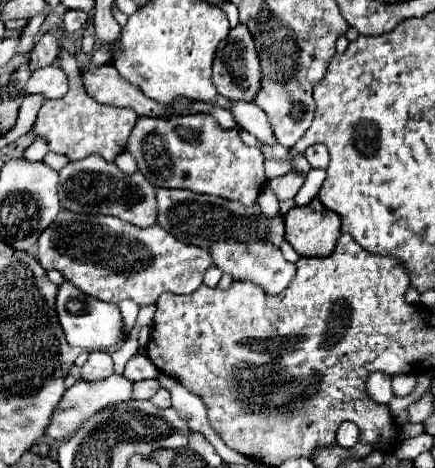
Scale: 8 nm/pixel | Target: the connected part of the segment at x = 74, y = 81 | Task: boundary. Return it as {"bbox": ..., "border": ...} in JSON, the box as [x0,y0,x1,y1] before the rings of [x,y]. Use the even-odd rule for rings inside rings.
{"bbox":[35,49,139,161],"border":[[[61,49],[59,59],[61,59],[63,71],[69,77],[69,91],[61,99],[47,99],[43,103],[39,117],[35,121],[35,133],[49,141],[49,147],[53,153],[67,155],[71,161],[85,159],[93,153],[101,155],[105,161],[113,161],[125,149],[123,143],[127,141],[139,115],[131,109],[101,105],[93,101],[93,97],[85,93],[85,87],[81,87],[81,73],[79,73],[75,55]]]}

